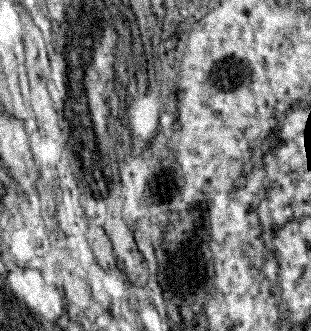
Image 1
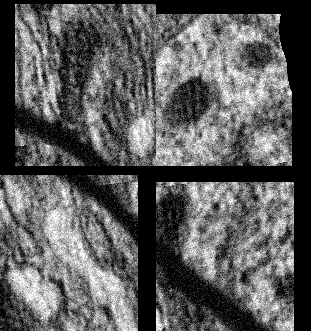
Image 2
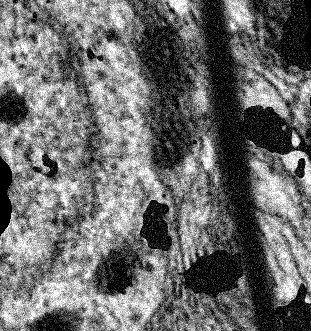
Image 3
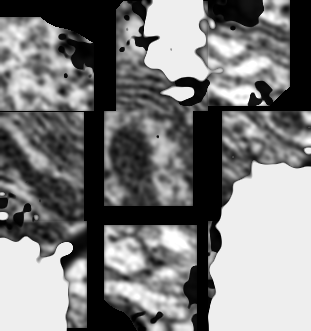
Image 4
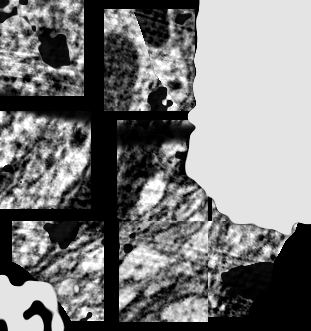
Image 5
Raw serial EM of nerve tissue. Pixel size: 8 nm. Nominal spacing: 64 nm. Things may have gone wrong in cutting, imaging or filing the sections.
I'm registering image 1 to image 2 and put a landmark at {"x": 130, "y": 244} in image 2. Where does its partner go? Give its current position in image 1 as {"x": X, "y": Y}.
{"x": 131, "y": 250}

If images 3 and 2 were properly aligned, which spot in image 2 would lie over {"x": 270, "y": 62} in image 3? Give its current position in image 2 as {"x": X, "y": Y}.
{"x": 2, "y": 230}

